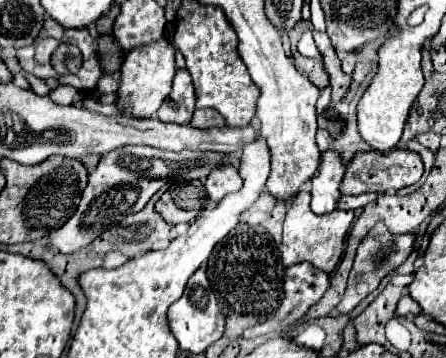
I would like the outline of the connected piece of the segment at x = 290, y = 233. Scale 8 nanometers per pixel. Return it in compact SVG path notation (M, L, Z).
M303 188L291 202L289 210L287 210L287 218L283 224L283 242L281 242L281 258L283 258L283 266L293 266L299 262L311 262L315 268L325 270L327 274L333 272L333 268L337 266L341 254L343 254L343 246L345 246L345 236L351 228L353 222L353 212L351 210L333 210L331 214L325 216L317 216L311 212L309 208L309 190Z

